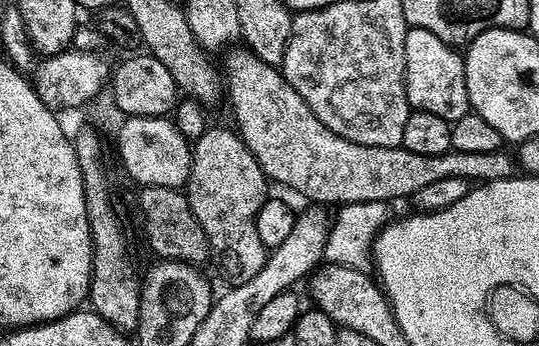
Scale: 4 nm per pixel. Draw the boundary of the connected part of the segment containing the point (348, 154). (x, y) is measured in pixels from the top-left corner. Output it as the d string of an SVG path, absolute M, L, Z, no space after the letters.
M238 46L227 57L221 60L221 75L225 81L225 96L231 99L231 112L235 115L234 127L243 137L245 146L257 158L261 170L267 175L268 181L284 184L292 188L307 202L319 206L342 206L357 202L392 202L402 196L411 198L415 192L432 185L443 178L461 178L468 182L486 182L488 180L510 180L516 175L517 164L507 150L490 152L489 154L465 154L449 151L445 154L413 154L413 150L405 150L402 146L361 146L357 142L349 142L341 138L341 134L333 134L309 106L305 106L305 98L289 86L282 71L274 64L266 64L257 54L246 46Z

